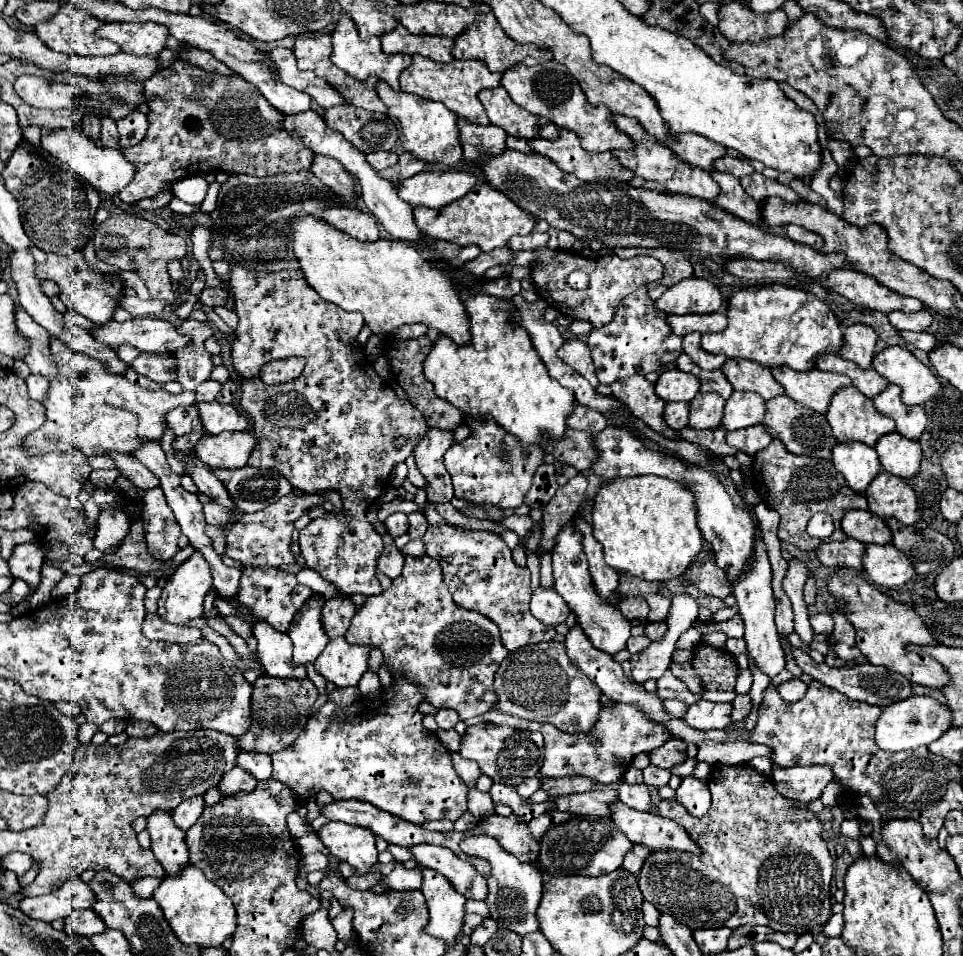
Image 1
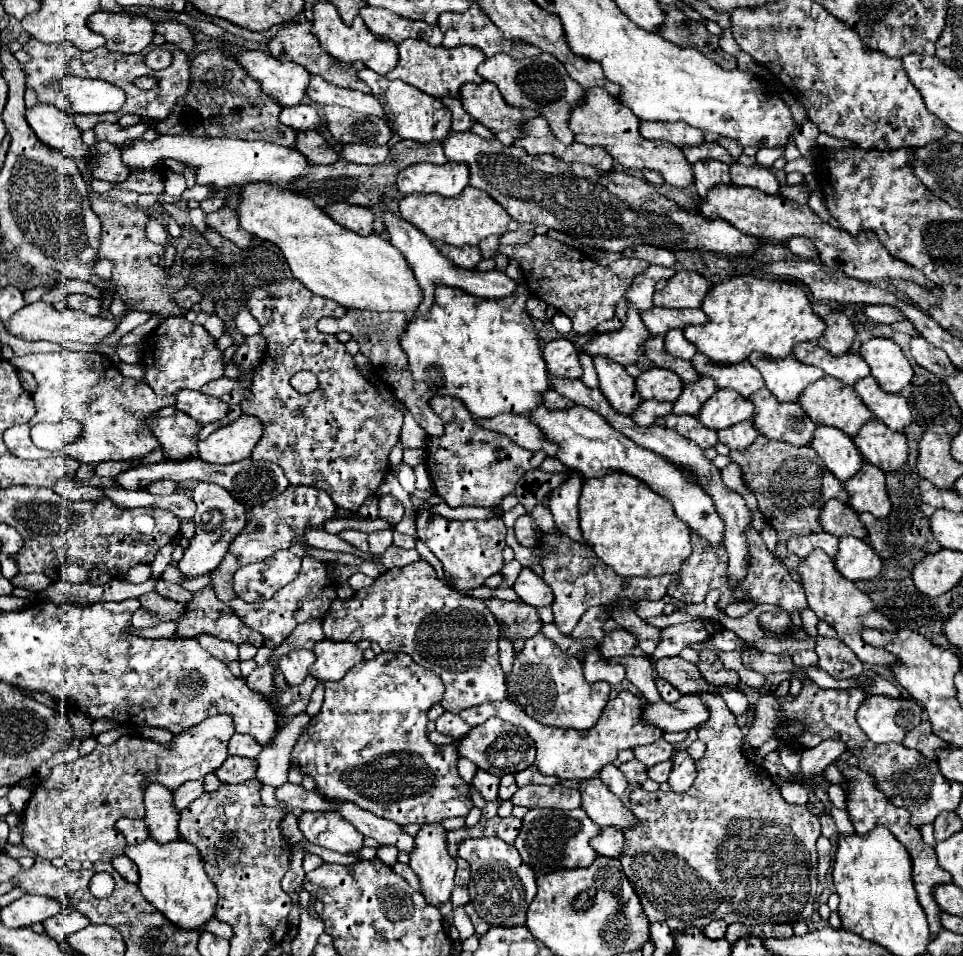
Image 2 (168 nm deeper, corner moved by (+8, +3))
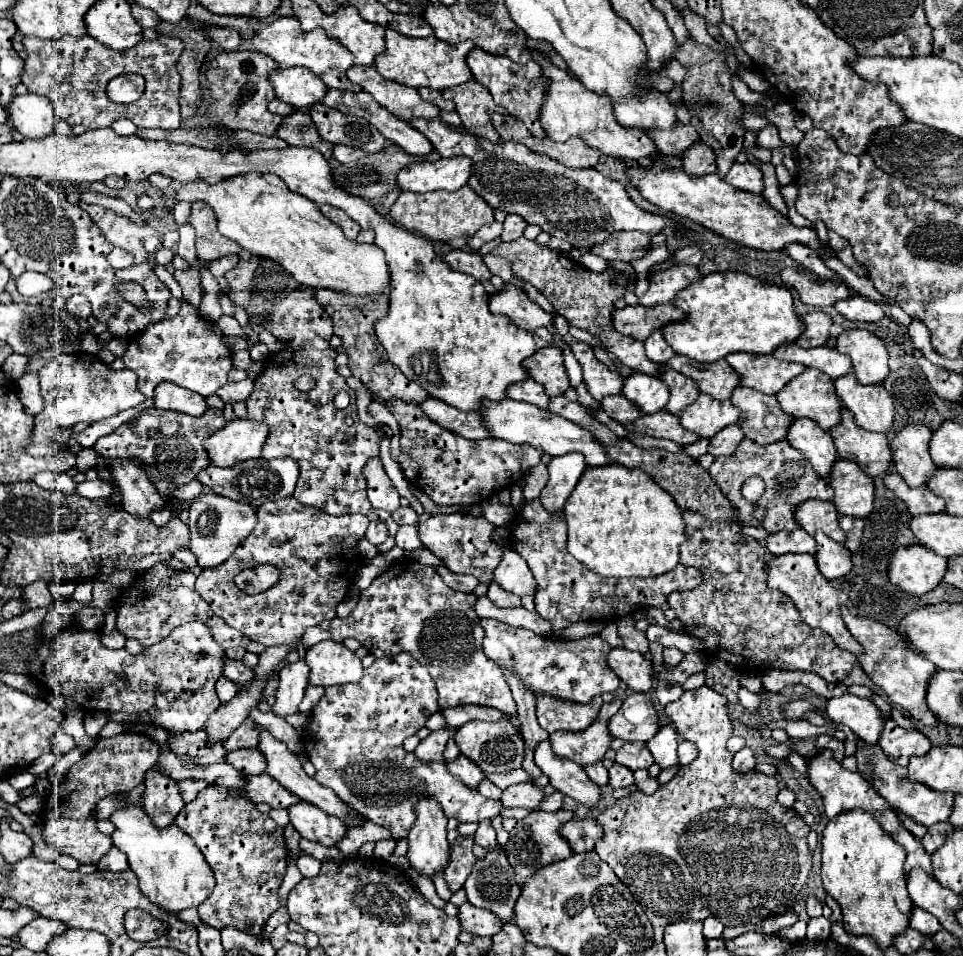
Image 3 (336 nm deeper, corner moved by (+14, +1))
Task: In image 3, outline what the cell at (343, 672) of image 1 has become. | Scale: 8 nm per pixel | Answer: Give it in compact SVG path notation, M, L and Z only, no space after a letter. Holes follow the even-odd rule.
M324 640L308 648L306 664L310 666L310 684L324 688L358 682L364 672L360 658L334 640Z

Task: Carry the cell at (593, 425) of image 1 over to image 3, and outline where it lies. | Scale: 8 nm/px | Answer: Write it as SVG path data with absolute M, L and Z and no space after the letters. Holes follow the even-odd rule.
M528 378L526 382L518 382L518 384L510 386L508 398L520 400L520 402L528 402L528 404L534 404L538 408L548 408L548 404L550 404L550 396L532 378Z

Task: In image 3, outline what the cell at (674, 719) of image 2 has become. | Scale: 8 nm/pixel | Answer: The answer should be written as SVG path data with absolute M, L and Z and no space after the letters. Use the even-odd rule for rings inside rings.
M644 692L630 694L610 720L610 734L628 742L648 742L658 730L658 712Z

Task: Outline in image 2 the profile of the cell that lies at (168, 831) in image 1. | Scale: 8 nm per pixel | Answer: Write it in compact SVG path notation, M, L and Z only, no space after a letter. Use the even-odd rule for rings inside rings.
M150 784L144 790L144 806L146 806L144 822L154 840L166 844L180 838L178 834L180 810L172 804L172 790L164 788L162 784Z

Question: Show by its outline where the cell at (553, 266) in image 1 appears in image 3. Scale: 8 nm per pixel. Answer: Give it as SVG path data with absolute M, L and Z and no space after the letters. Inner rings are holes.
M524 236L514 240L514 242L498 244L492 250L492 254L508 258L512 262L514 276L536 286L550 300L556 314L562 314L572 326L598 336L602 346L610 354L614 354L624 366L638 370L638 372L644 372L644 374L650 374L650 376L662 374L662 366L646 358L644 342L630 338L630 336L624 336L624 334L614 330L614 324L612 324L614 300L624 296L624 290L628 284L628 274L616 276L612 268L608 268L604 272L592 272L592 270L580 266L578 262L574 262L572 258L568 258L566 254L552 250L552 248L548 248L536 240L526 240Z

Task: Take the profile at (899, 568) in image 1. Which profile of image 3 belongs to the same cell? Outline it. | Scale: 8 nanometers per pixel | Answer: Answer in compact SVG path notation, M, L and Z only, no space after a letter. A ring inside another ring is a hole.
M818 532L814 536L814 540L818 542L816 564L818 564L824 578L838 580L838 578L844 578L846 574L852 572L852 568L854 568L852 552L844 544L834 542L832 538L828 538L822 532Z

